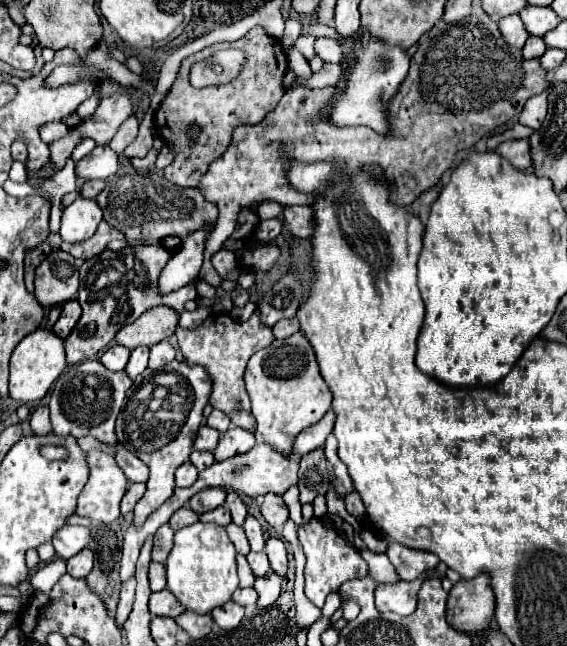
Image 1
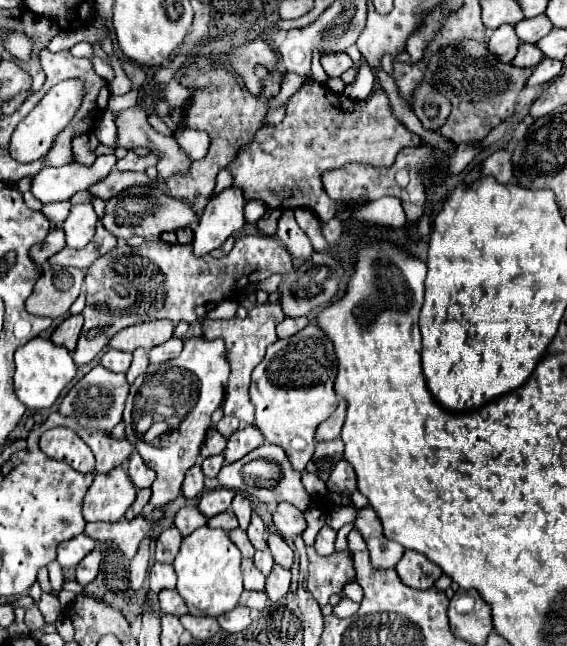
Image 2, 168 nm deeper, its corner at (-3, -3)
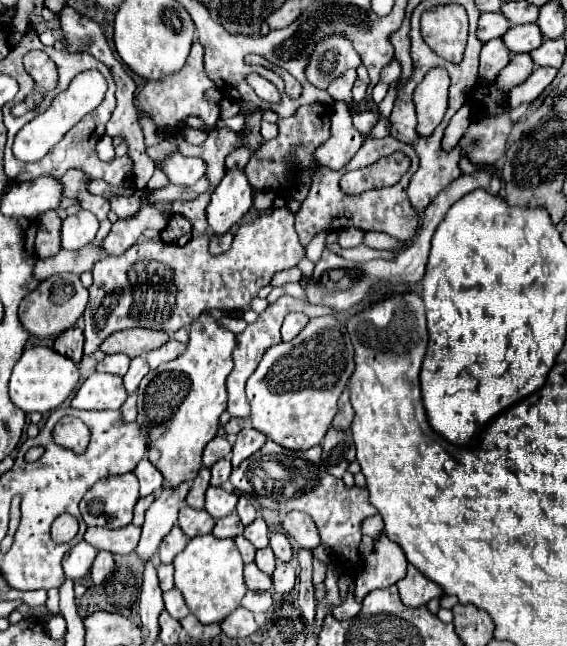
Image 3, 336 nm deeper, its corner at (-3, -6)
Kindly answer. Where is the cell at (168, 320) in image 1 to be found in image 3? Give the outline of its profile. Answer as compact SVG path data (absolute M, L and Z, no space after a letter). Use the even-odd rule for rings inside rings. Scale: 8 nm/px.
M131 328L115 332L113 336L105 338L105 342L101 344L101 352L103 354L123 352L129 358L135 358L135 356L145 356L149 350L163 346L167 340L169 336L165 332L149 328Z

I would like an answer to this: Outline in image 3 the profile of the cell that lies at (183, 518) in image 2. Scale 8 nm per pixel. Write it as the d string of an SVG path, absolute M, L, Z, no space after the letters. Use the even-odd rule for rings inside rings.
M187 504L181 506L179 526L189 538L195 538L195 536L201 536L201 534L209 534L213 530L213 524L215 524L215 520L205 510L193 510Z

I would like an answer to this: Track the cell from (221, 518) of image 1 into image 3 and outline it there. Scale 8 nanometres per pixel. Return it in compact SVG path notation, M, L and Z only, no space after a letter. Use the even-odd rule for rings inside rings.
M231 512L229 516L219 518L215 522L213 536L217 536L217 538L235 538L239 534L243 534L243 524L241 524L241 520L239 520L239 516L235 512Z

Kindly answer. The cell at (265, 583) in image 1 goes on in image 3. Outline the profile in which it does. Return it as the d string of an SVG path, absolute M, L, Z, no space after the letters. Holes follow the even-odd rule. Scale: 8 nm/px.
M277 562L277 568L273 572L273 588L281 594L291 592L291 588L295 586L295 568L291 562Z

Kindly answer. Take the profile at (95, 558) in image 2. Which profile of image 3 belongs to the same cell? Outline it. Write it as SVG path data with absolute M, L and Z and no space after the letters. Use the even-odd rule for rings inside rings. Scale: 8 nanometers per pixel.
M101 550L101 552L97 554L97 558L95 558L95 562L93 562L93 568L91 568L91 578L93 578L93 582L95 582L95 584L101 584L101 582L109 576L109 572L113 570L113 566L115 566L113 554Z

